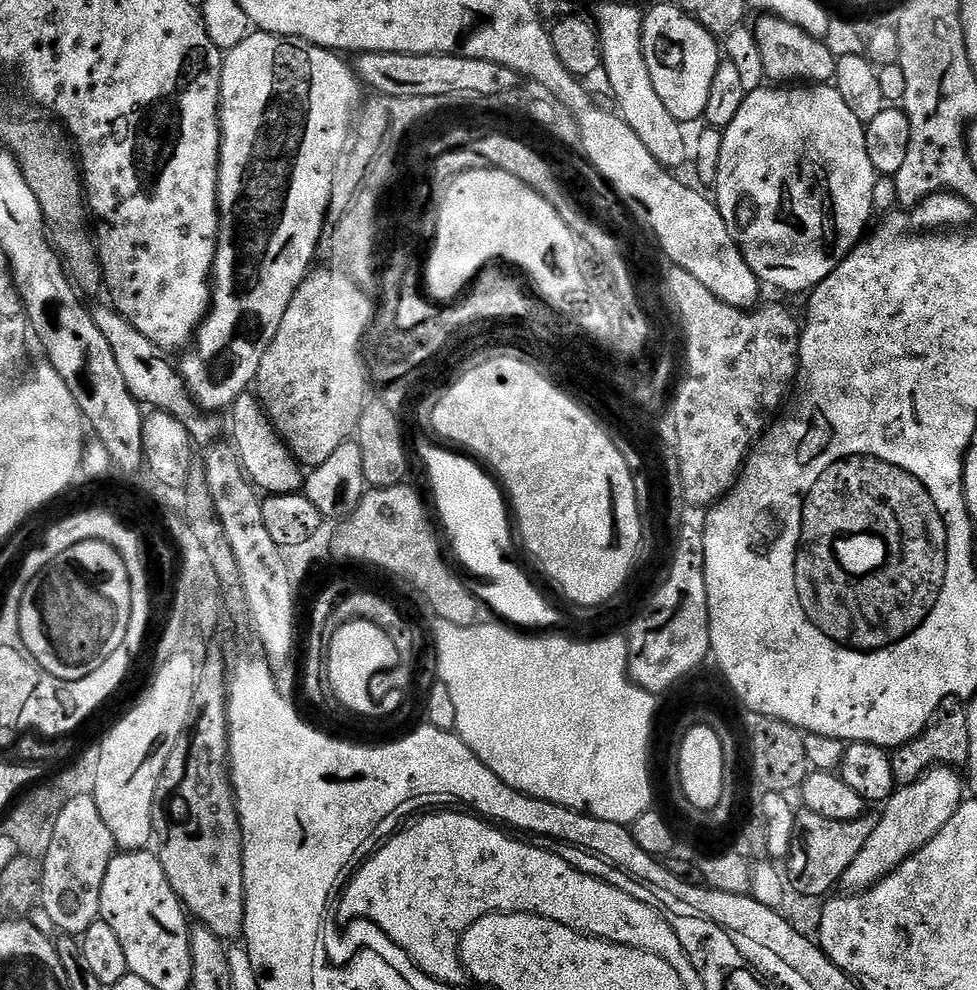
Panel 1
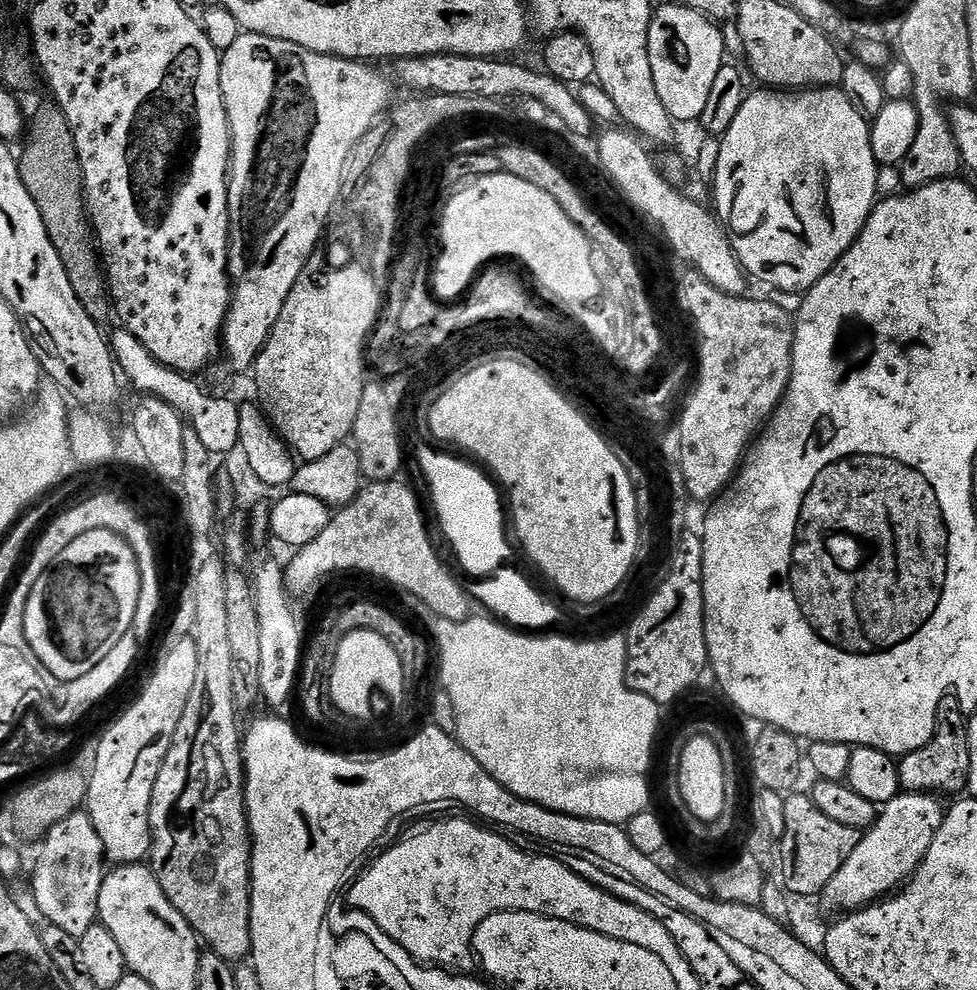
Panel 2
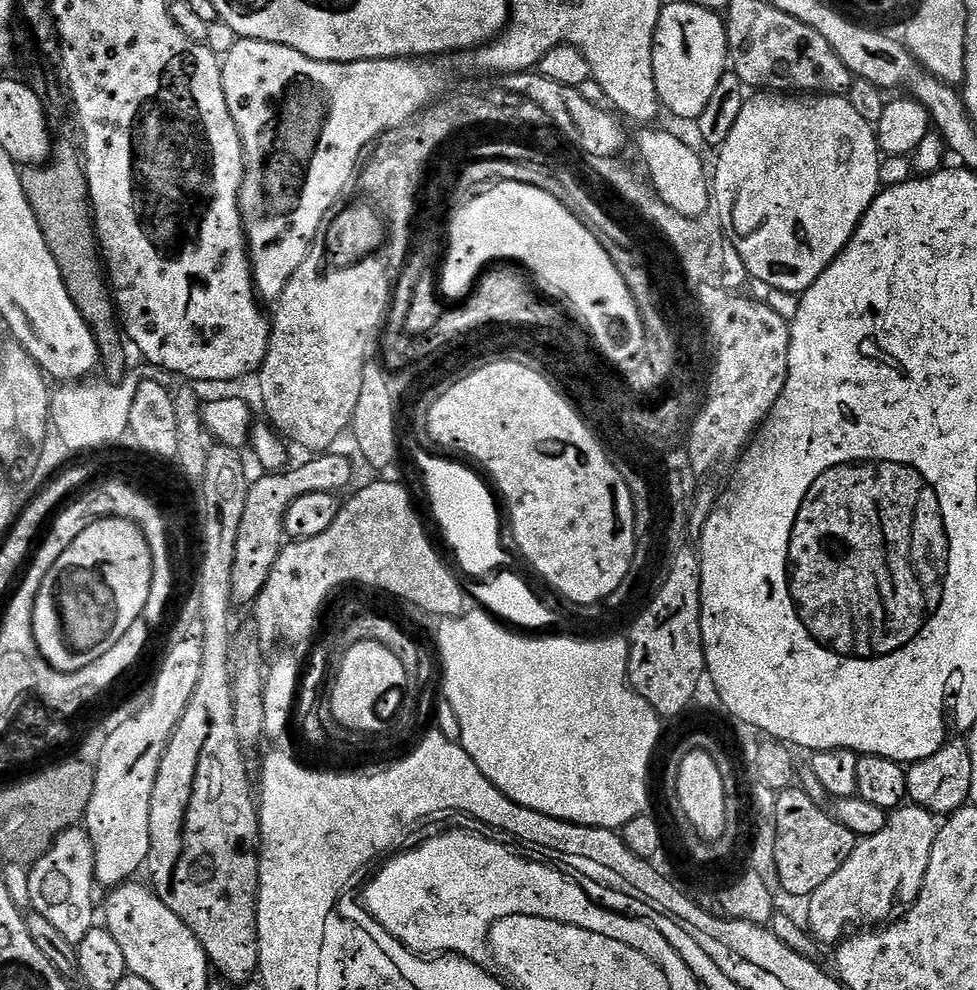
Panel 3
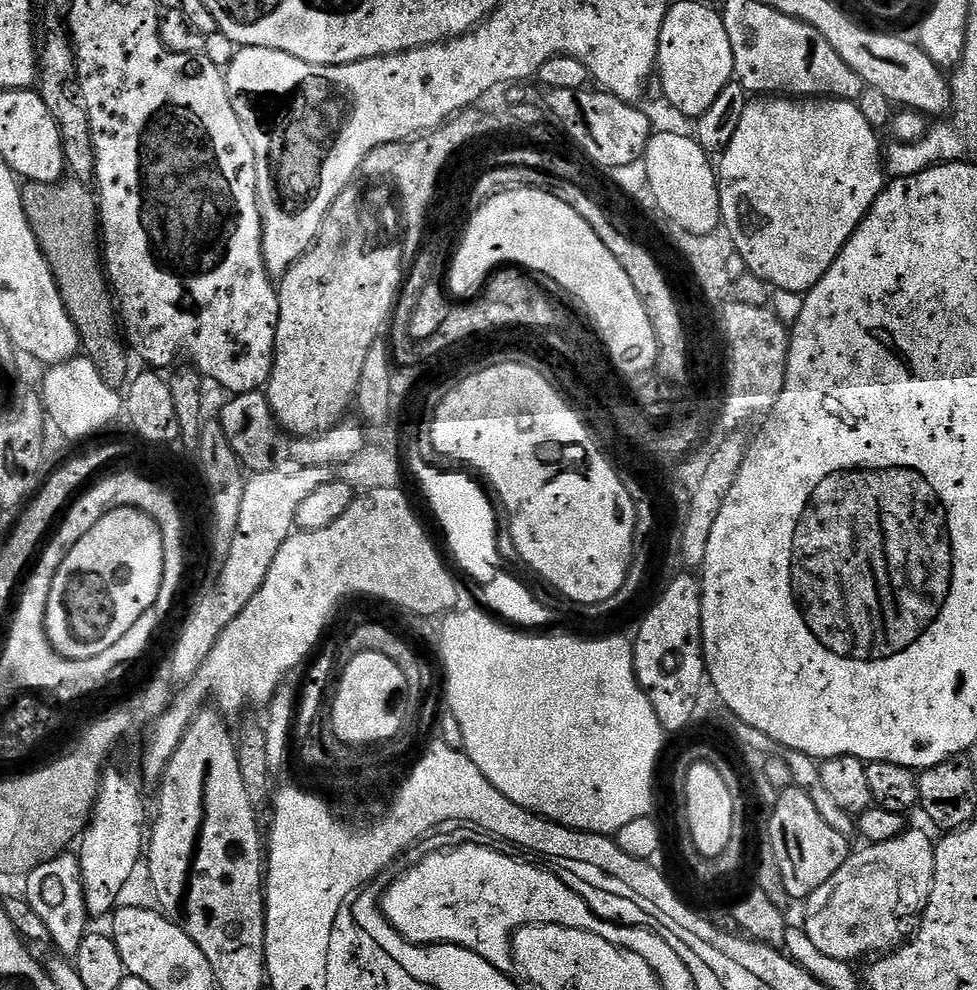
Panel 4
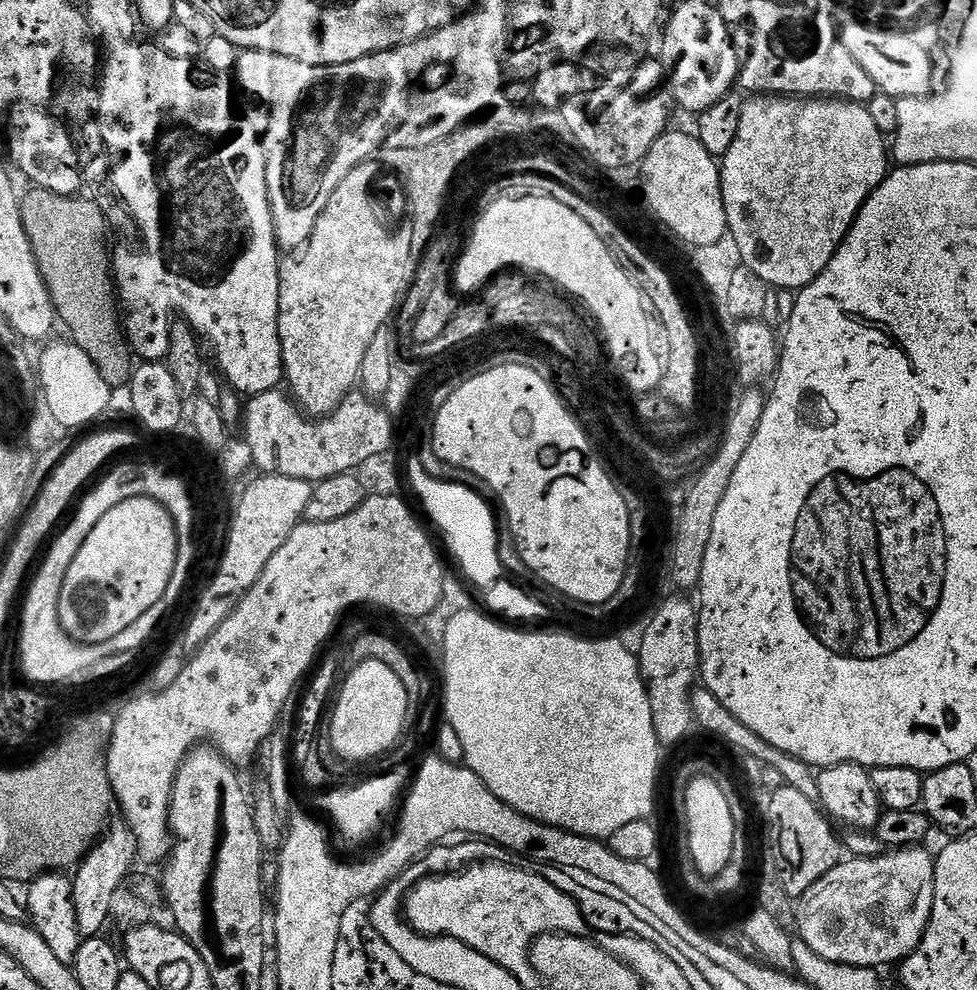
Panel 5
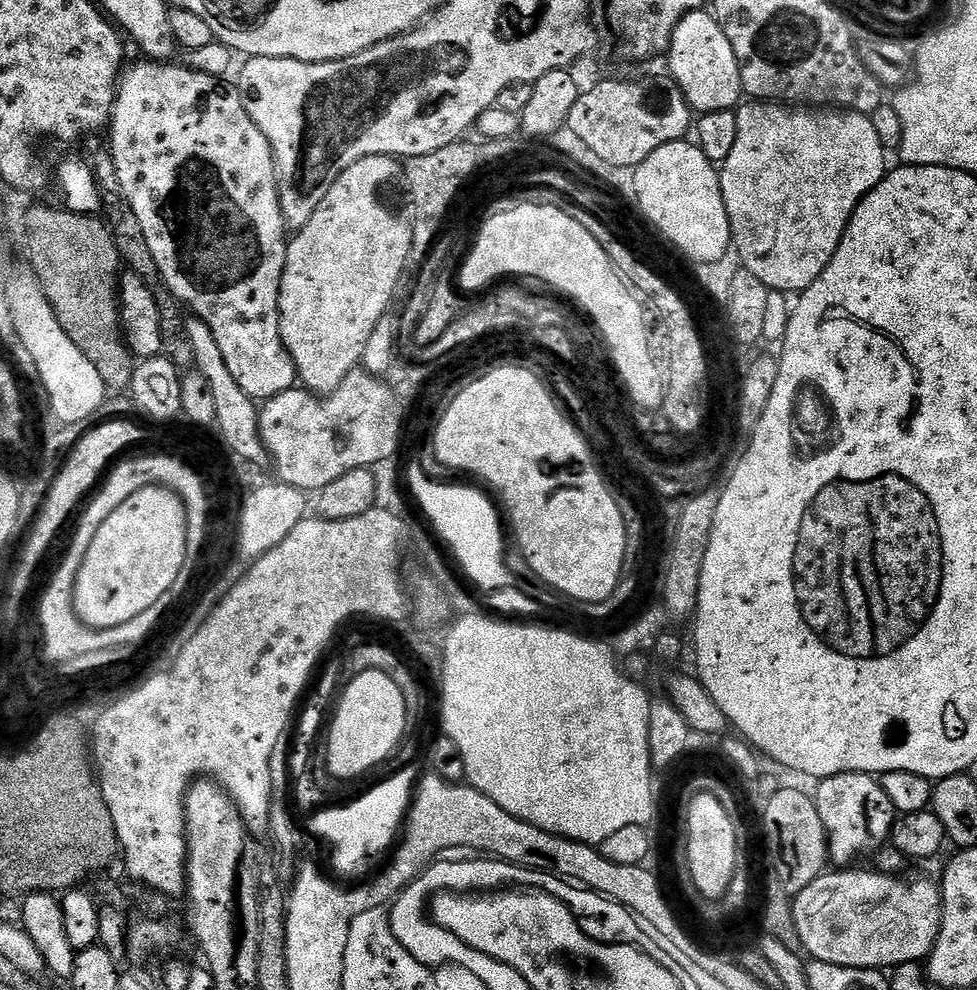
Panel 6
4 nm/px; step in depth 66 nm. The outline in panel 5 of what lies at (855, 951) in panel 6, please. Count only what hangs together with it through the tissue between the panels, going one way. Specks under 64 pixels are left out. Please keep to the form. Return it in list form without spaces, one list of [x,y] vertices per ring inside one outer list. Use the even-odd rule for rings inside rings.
[[[913,846],[911,848],[897,848],[888,850],[884,856],[880,857],[862,857],[860,859],[845,859],[834,870],[830,870],[830,874],[826,874],[818,882],[814,882],[814,886],[810,890],[806,890],[806,894],[799,897],[798,900],[798,936],[799,939],[806,942],[806,946],[810,946],[810,950],[814,950],[814,954],[822,954],[822,958],[826,958],[830,962],[838,962],[846,966],[862,966],[863,968],[883,969],[883,964],[899,965],[907,956],[912,956],[914,950],[918,950],[918,946],[922,942],[922,938],[926,934],[926,926],[930,922],[930,914],[934,910],[934,870],[936,869],[936,861],[933,853],[927,852],[927,847]]]

